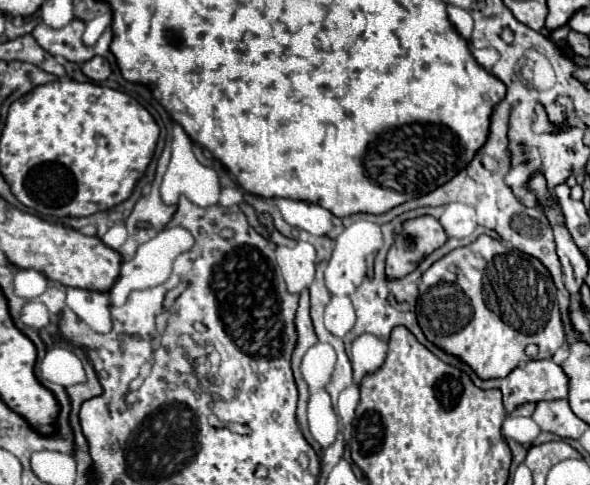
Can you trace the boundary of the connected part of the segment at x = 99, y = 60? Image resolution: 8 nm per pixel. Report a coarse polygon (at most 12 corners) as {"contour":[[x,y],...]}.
{"contour":[[93,57],[83,63],[83,73],[103,83],[111,67],[107,59]]}

